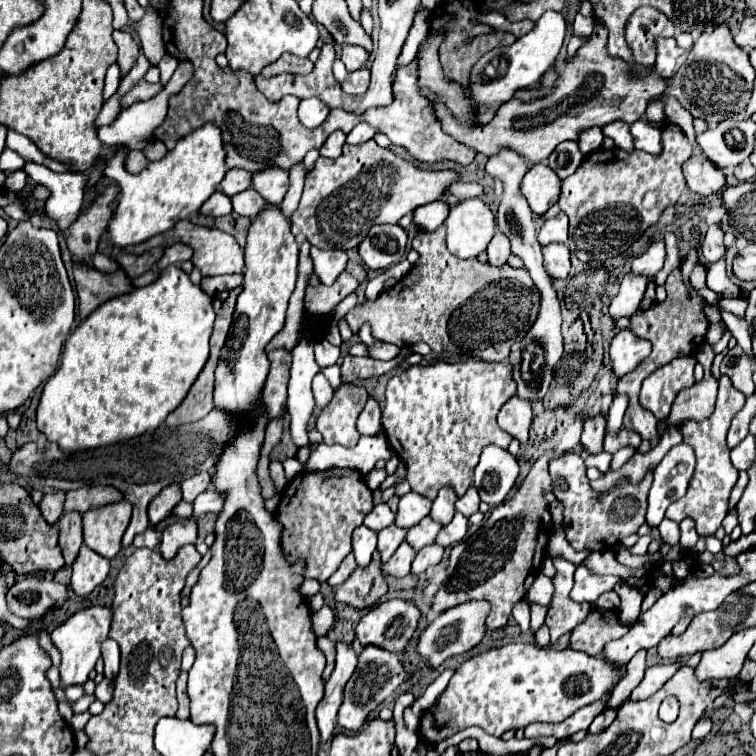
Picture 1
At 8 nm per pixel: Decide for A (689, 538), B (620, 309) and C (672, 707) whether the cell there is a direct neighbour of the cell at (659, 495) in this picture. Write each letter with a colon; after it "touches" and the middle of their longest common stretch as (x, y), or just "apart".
A: apart
B: apart
C: apart

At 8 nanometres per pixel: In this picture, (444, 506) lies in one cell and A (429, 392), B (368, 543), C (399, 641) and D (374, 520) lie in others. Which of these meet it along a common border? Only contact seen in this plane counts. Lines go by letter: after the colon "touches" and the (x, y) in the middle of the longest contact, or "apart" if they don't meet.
A: touches (442, 488)
B: apart
C: apart
D: apart

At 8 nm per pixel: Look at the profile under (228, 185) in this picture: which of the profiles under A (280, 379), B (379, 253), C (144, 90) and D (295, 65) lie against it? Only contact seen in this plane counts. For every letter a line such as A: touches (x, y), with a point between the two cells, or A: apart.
A: apart
B: apart
C: apart
D: apart

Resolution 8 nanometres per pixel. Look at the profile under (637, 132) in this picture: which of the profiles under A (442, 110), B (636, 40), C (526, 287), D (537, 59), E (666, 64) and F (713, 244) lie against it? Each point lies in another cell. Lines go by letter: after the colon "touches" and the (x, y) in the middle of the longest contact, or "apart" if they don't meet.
A: touches (636, 120)
B: apart
C: apart
D: apart
E: apart
F: apart

